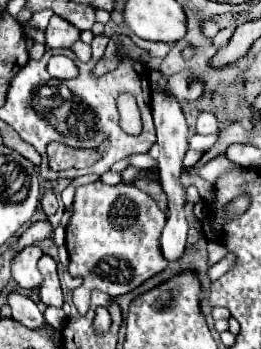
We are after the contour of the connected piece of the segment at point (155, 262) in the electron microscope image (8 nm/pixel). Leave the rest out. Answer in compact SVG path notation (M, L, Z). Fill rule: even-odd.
M101 181L83 185L75 191L75 213L67 225L67 249L71 257L69 271L83 277L87 289L99 289L109 297L133 291L151 275L163 271L167 261L161 253L161 231L165 213L157 203L135 185L105 185Z

